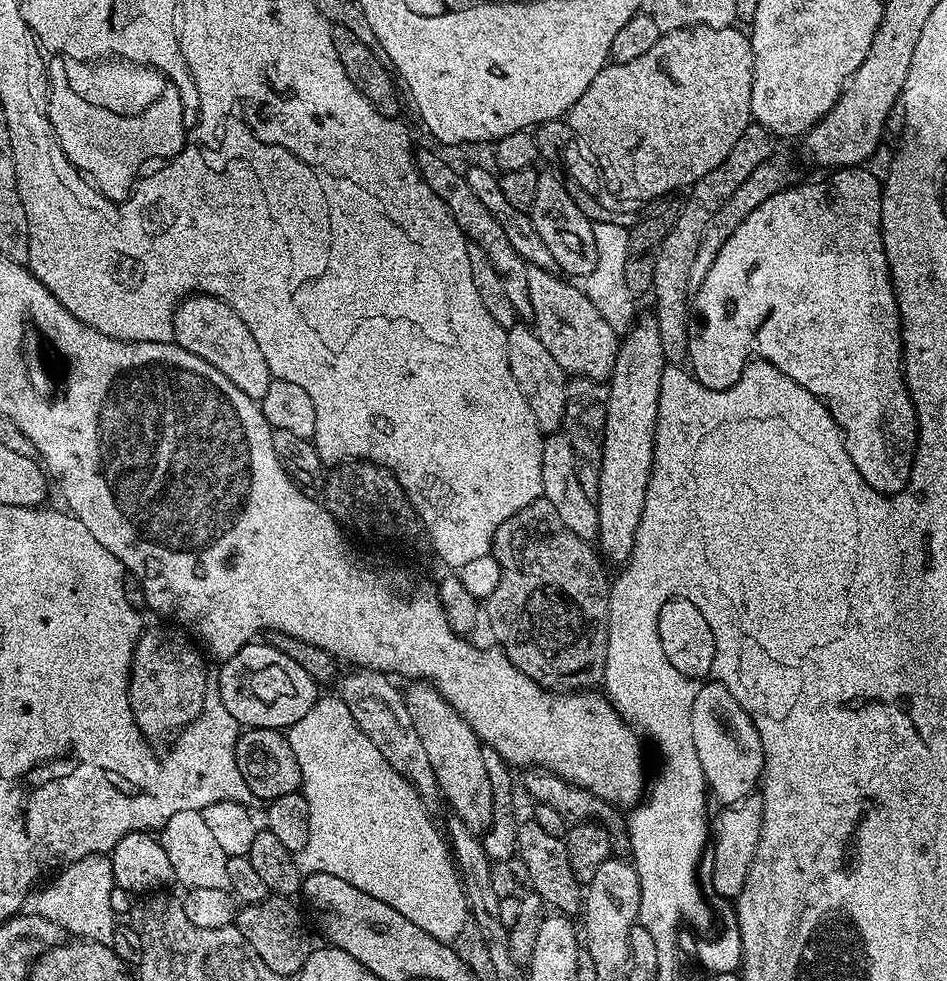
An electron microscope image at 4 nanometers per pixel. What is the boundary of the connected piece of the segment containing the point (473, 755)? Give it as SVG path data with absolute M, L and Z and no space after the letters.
M412 682L403 689L406 710L410 710L410 722L414 722L414 730L426 754L430 757L430 766L434 766L434 778L438 778L438 786L443 803L449 804L451 815L457 816L472 832L483 834L487 832L492 821L492 791L490 790L490 778L486 778L486 762L482 762L481 742L474 734L474 730L442 698L442 694L433 684L427 682Z

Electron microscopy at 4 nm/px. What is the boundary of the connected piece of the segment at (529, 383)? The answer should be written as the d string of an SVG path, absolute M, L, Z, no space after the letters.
M517 322L507 329L504 358L510 362L510 374L514 382L518 382L518 390L522 390L526 406L530 406L530 414L534 414L534 422L538 422L541 433L561 431L566 408L564 390L566 374L562 366L554 362L550 350L542 346L535 331L527 323Z

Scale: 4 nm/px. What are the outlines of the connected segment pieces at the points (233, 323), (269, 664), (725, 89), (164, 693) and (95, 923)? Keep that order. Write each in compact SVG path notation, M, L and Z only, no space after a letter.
M193 294L179 301L172 314L171 339L179 348L190 350L190 354L206 358L214 370L222 370L246 398L258 402L266 390L270 390L274 377L270 366L266 366L263 350L258 347L258 342L254 342L254 334L246 330L246 322L234 314L232 307L216 296Z
M249 642L238 654L223 661L220 668L219 703L230 710L237 724L244 728L291 728L298 718L306 715L306 710L314 706L318 698L318 685L315 680L298 666L298 662L286 658L266 642Z
M699 24L666 32L646 50L646 54L634 58L634 62L609 62L594 74L594 82L590 82L586 94L574 102L566 123L571 135L575 139L577 136L583 147L589 147L600 156L616 192L659 201L659 192L666 195L668 188L676 187L676 184L692 186L702 174L710 174L710 170L730 154L734 142L742 138L742 130L753 123L754 58L751 39L738 29L736 26L711 28Z
M145 627L141 631L128 675L132 717L141 733L152 742L163 736L175 737L184 725L193 724L209 699L208 668L204 665L201 649L179 627L168 627L172 628Z
M99 854L74 860L59 869L52 878L41 892L29 892L24 899L23 915L47 918L73 937L92 940L95 944L111 945L112 935L118 925L117 917L110 906L110 894L116 887L111 859L107 855Z

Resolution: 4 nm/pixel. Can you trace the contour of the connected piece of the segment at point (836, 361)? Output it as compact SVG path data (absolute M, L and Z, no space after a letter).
M853 166L841 168L827 173L825 180L817 184L804 184L801 188L785 186L774 193L762 206L750 210L746 218L726 238L722 250L718 250L718 258L714 258L714 266L702 278L702 286L694 294L694 323L688 329L688 359L690 371L702 386L710 390L726 390L740 377L746 361L749 359L748 344L761 360L768 360L782 374L794 378L798 386L810 390L810 394L820 397L828 406L828 411L836 419L844 438L844 445L862 478L875 490L891 494L900 492L908 485L912 473L912 460L916 457L916 408L908 393L908 383L904 380L904 349L900 339L900 311L896 305L896 291L892 288L892 271L888 269L888 259L884 253L884 243L880 233L880 193L882 180L878 175L867 172L867 167Z

